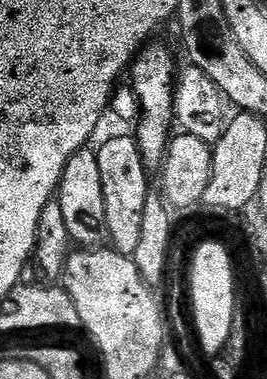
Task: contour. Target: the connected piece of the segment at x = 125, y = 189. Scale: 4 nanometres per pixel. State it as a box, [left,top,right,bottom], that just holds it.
[95,135,150,257]

